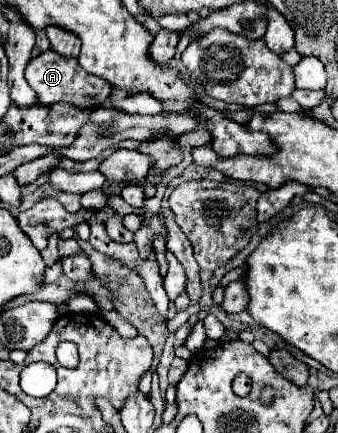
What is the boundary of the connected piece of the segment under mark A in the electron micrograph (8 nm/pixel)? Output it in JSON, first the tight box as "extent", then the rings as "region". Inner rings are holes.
{"extent":[25,51,113,111],"region":[[[45,51],[39,57],[33,57],[25,69],[25,79],[31,85],[31,89],[37,93],[39,101],[43,105],[53,105],[55,101],[71,101],[75,107],[87,111],[93,109],[93,101],[95,101],[95,109],[99,105],[103,105],[113,87],[109,85],[109,81],[103,81],[91,73],[87,73],[79,61],[75,57],[59,57],[59,53],[55,51]]]}

